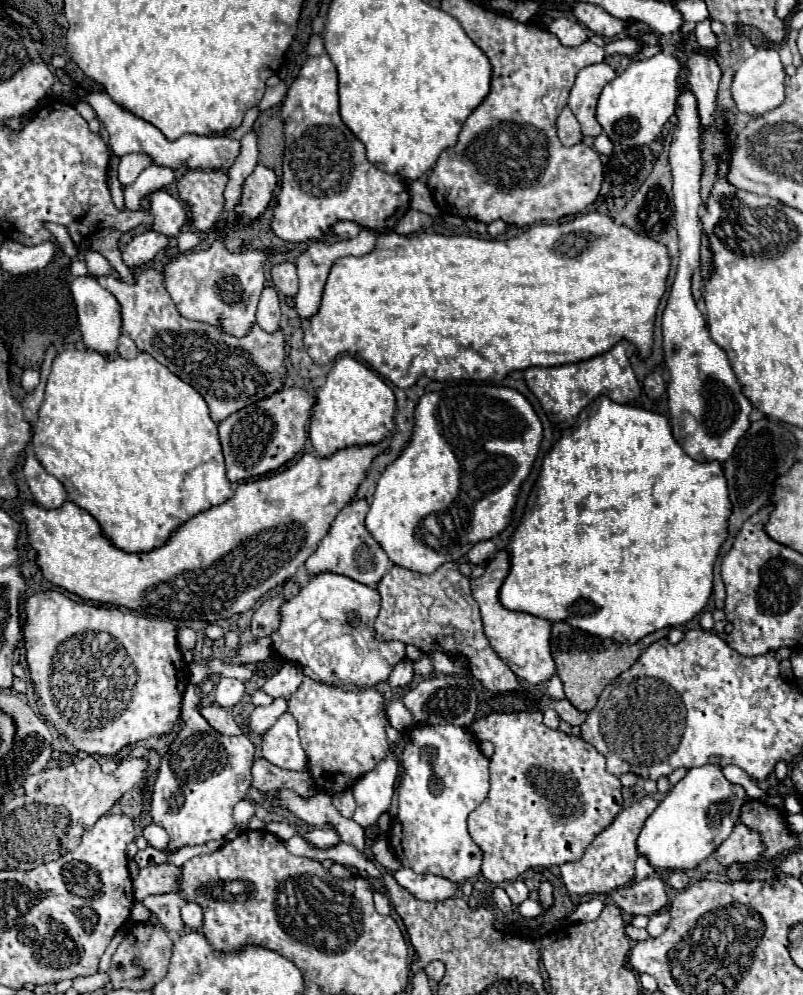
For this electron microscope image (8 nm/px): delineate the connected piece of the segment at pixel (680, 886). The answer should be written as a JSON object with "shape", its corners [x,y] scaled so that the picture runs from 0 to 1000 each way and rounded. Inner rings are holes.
{"shape":[[[837,874],[829,882],[829,888],[842,892],[842,894],[852,894],[857,890],[857,880],[849,874]]]}

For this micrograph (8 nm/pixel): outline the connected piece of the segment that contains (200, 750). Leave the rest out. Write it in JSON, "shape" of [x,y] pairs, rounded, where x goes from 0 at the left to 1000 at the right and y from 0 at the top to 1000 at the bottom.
{"shape":[[[242,687],[232,689],[229,695],[229,706],[227,706],[227,724],[229,732],[224,738],[217,742],[212,748],[212,754],[202,760],[197,782],[192,788],[189,796],[189,822],[192,828],[202,830],[209,840],[209,852],[207,856],[217,856],[229,850],[249,850],[257,848],[259,844],[279,844],[279,840],[291,834],[291,822],[289,822],[289,812],[294,806],[301,802],[309,802],[309,792],[311,792],[311,770],[316,766],[316,748],[314,744],[301,738],[301,740],[279,740],[269,736],[249,718],[249,699],[244,695]]]}

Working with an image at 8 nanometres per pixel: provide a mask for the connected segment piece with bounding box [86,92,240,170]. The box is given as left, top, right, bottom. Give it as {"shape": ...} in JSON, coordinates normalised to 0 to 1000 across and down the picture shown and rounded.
{"shape":[[[112,92],[107,101],[120,111],[125,123],[134,131],[137,137],[137,151],[142,157],[157,157],[164,153],[179,153],[192,159],[192,165],[209,167],[214,171],[237,171],[237,169],[252,169],[252,171],[284,171],[289,163],[296,157],[299,143],[286,141],[281,137],[247,137],[247,135],[229,135],[222,141],[209,141],[192,125],[172,119],[162,111],[144,105],[132,92]]]}

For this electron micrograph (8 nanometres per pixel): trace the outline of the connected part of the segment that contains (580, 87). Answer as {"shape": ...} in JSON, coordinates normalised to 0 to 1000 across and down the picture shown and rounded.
{"shape":[[[755,62],[730,66],[727,70],[720,72],[715,88],[710,90],[707,109],[720,119],[727,137],[742,139],[750,133],[750,127],[742,123],[742,103],[752,84],[757,84],[765,78],[767,72]]]}

